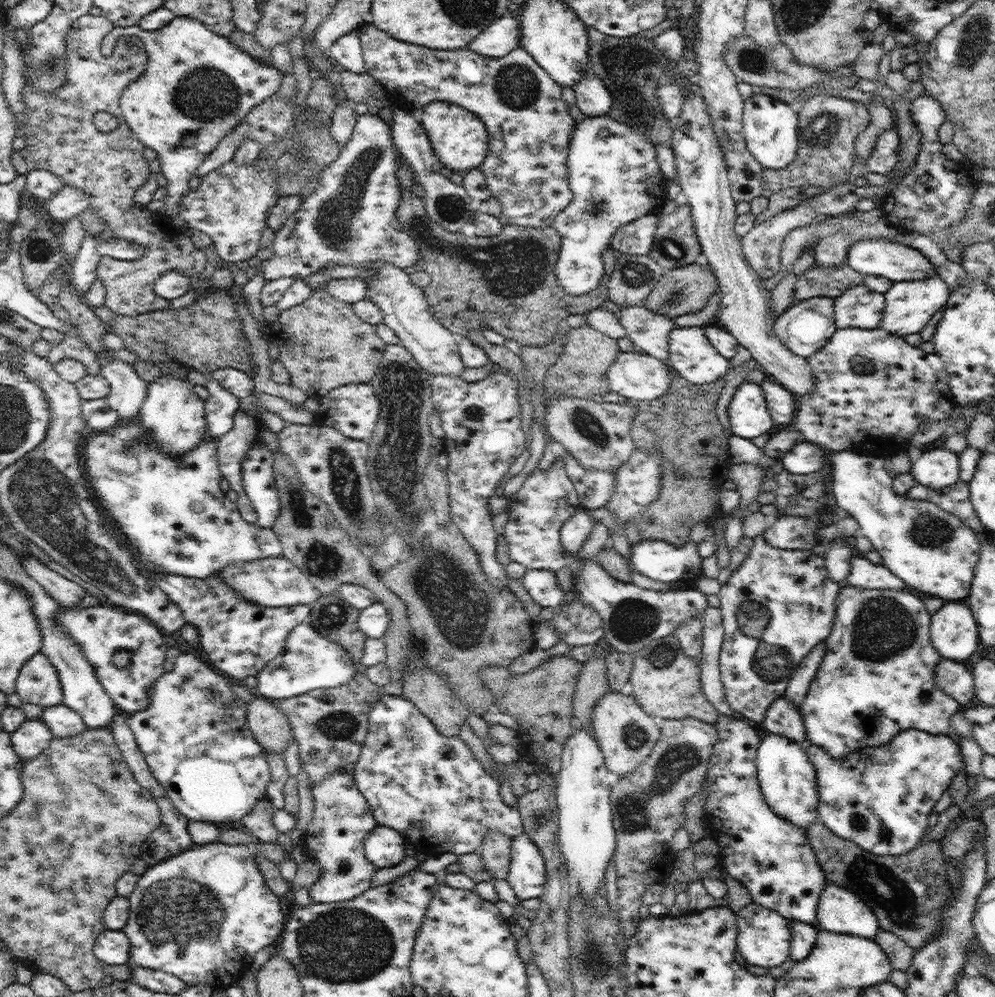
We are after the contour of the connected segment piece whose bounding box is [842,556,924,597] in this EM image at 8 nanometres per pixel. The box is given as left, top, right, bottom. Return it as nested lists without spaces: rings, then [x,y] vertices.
[[[852,556],[850,573],[848,573],[848,578],[845,582],[842,582],[842,585],[854,586],[858,590],[912,590],[912,592],[920,595],[920,597],[924,595],[924,593],[908,587],[884,565],[874,564],[865,556]]]

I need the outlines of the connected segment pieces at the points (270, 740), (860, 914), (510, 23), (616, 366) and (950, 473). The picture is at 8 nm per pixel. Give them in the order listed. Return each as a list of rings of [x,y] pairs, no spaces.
[[[258,696],[247,704],[247,726],[258,745],[268,753],[283,755],[293,740],[289,721],[270,699]]]
[[[827,882],[820,891],[818,925],[828,932],[876,938],[878,918],[859,896],[850,890]]]
[[[507,13],[497,18],[466,47],[480,56],[498,59],[510,54],[520,44],[519,21]]]
[[[635,349],[630,352],[620,350],[618,358],[607,369],[606,377],[610,392],[616,392],[626,399],[634,402],[656,399],[670,389],[671,379],[667,368],[668,360],[660,360],[654,356],[648,356]]]
[[[927,447],[921,451],[916,462],[911,463],[910,476],[920,484],[932,489],[943,489],[960,481],[959,454],[943,447]]]

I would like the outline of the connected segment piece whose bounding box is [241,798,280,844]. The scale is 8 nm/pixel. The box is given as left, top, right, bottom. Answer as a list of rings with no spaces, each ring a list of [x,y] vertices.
[[[267,798],[256,802],[256,806],[242,818],[242,823],[248,828],[248,832],[256,836],[261,843],[276,843],[280,833],[273,823],[274,806]]]

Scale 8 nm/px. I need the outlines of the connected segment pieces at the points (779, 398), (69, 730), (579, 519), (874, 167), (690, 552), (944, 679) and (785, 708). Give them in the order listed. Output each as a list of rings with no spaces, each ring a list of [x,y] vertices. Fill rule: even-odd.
[[[771,378],[764,380],[760,386],[776,427],[792,423],[796,417],[796,395]]]
[[[62,703],[43,708],[40,719],[50,728],[53,737],[71,738],[86,730],[79,714]]]
[[[580,506],[574,516],[566,520],[560,529],[562,547],[570,553],[577,553],[590,536],[590,532],[596,523],[596,519],[592,518],[589,510]]]
[[[896,126],[884,130],[878,136],[876,146],[867,159],[870,172],[884,175],[892,172],[894,165],[898,165],[900,153],[900,136]]]
[[[642,539],[631,547],[632,566],[652,580],[671,583],[702,574],[698,546],[690,539],[682,546],[674,546],[665,540]]]
[[[940,658],[936,664],[936,685],[956,699],[962,708],[977,703],[974,692],[973,674],[962,662]]]
[[[786,695],[778,697],[768,706],[763,723],[771,734],[786,736],[805,747],[809,745],[799,708]]]

